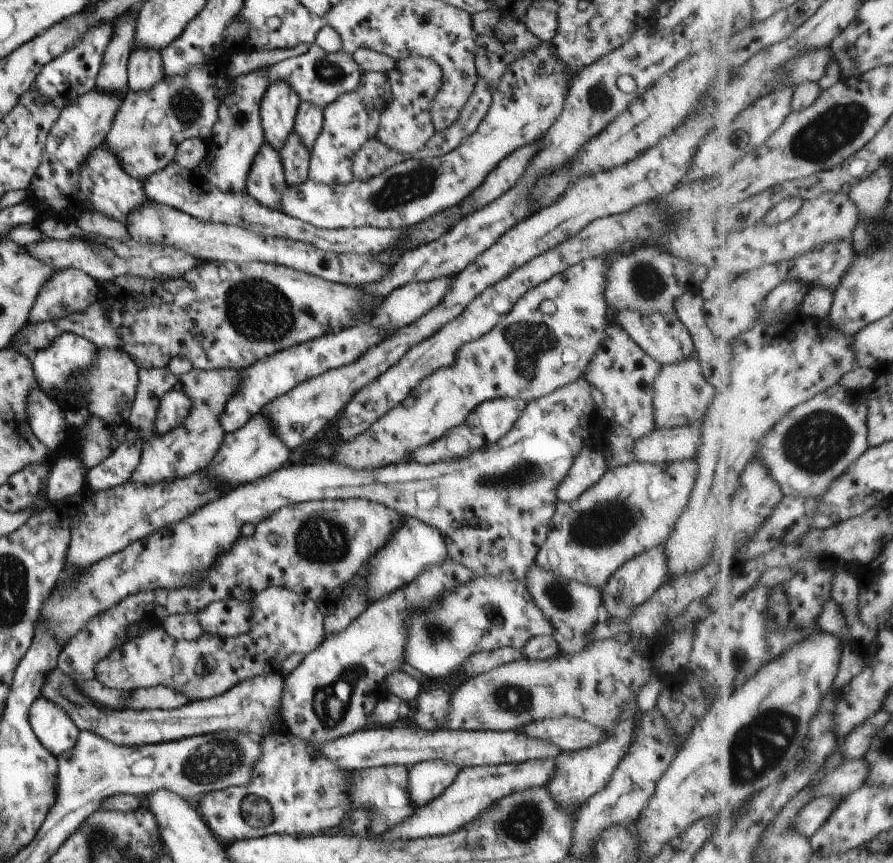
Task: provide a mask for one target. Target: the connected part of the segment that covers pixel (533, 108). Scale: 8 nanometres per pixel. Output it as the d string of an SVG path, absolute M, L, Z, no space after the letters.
M540 41L533 50L521 52L501 74L497 86L490 90L491 100L489 109L477 129L462 145L448 154L427 159L408 159L390 168L385 168L379 175L370 177L365 181L353 180L349 184L325 185L307 180L297 186L286 186L281 195L281 212L301 220L306 224L321 229L354 228L371 226L374 228L406 228L454 207L461 203L475 188L482 184L485 176L495 166L504 160L511 152L527 146L531 142L539 141L539 138L551 127L551 124L559 118L567 91L572 79L571 74L565 72L565 64L557 60L551 52L550 42Z

